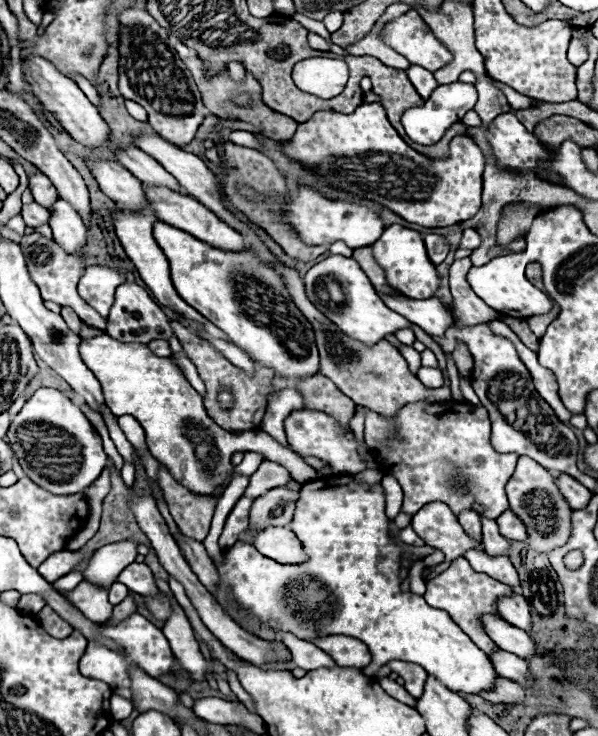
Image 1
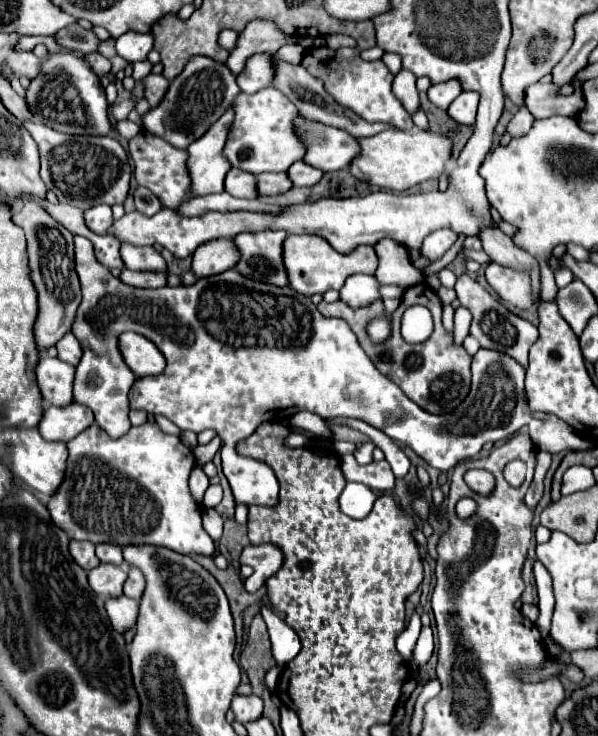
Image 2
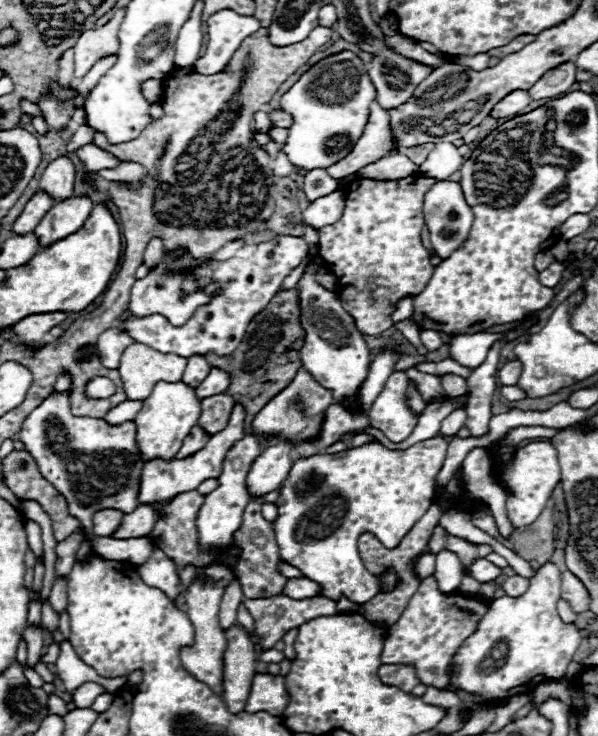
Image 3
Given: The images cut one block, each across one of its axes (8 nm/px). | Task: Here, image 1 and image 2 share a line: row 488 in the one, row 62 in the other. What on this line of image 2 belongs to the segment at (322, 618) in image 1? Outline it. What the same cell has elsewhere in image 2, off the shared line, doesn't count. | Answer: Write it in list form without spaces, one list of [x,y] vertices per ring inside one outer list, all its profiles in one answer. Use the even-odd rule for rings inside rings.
[[[328,46],[312,48],[304,54],[302,66],[318,80],[324,82],[326,92],[348,110],[356,112],[366,122],[384,122],[398,130],[412,130],[414,122],[412,116],[406,112],[402,102],[392,94],[392,74],[384,66],[382,60],[366,62],[360,58],[358,48],[338,48],[332,50]]]

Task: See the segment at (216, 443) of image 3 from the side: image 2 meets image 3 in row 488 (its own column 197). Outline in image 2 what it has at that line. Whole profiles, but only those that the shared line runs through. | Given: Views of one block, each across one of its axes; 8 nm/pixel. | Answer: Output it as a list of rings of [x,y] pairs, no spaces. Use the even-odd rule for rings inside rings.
[[[230,106],[210,130],[188,146],[188,170],[192,176],[192,194],[206,196],[224,190],[226,172],[232,168],[228,158],[222,154],[230,126],[234,122],[234,108]]]

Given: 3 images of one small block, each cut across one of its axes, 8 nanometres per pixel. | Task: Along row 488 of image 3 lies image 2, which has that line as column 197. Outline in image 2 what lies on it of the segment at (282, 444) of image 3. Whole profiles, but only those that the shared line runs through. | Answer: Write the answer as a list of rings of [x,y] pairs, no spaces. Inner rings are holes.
[[[218,238],[210,240],[196,248],[194,260],[192,260],[192,272],[198,278],[214,276],[230,270],[240,260],[240,252],[232,238]]]

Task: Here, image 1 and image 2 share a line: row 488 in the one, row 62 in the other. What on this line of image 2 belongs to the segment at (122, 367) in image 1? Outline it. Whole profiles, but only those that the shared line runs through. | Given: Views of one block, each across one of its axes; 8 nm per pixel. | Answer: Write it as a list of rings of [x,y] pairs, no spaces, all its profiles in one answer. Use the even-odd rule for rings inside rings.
[[[192,58],[184,72],[176,76],[168,88],[168,94],[160,102],[160,106],[152,108],[144,116],[144,128],[176,148],[186,148],[194,140],[198,140],[210,126],[224,114],[224,110],[234,102],[240,88],[236,84],[236,76],[228,70],[226,64],[214,62],[212,58]]]

